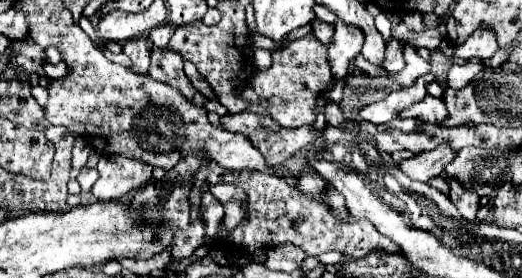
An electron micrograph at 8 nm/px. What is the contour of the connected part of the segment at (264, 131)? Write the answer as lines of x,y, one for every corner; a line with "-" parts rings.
256,113
224,115
220,123
224,129
248,137
250,143
266,157
266,161
270,161
270,165
282,165
292,153
304,145
310,145
316,137
314,123
298,129
284,129
270,117

